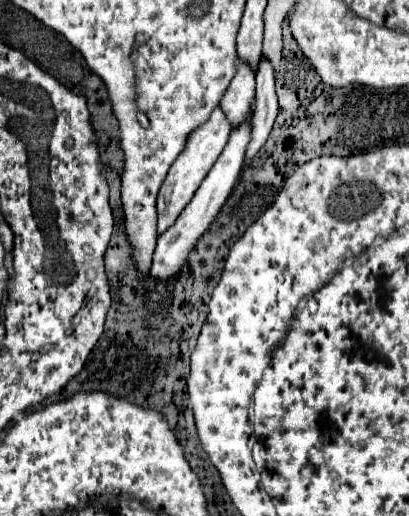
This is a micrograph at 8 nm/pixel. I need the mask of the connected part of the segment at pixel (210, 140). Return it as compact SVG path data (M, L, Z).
M216 108L216 112L212 112L208 124L204 124L196 132L192 132L184 152L172 164L172 168L170 168L170 172L168 172L160 192L158 192L158 200L156 200L156 208L158 208L158 236L162 236L178 220L180 212L188 206L188 202L192 200L194 192L200 188L202 180L206 178L206 172L214 166L216 158L224 150L224 146L228 142L228 136L230 136L230 124L228 124L226 116L222 116L220 108Z

